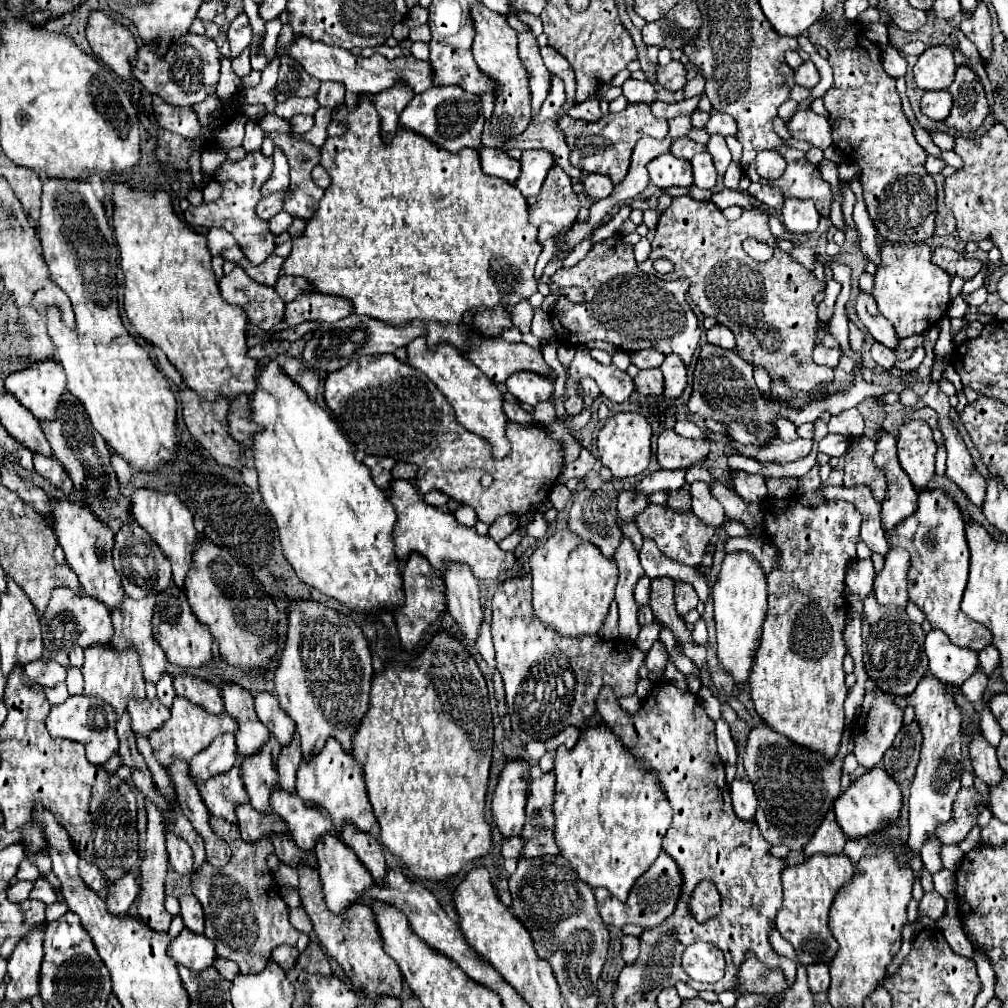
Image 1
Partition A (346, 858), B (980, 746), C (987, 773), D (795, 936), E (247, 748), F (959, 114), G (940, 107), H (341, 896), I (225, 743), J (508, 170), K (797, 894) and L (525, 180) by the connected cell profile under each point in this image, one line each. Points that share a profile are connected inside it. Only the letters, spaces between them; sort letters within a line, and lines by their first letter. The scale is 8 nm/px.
A H
B C
D K
E
F
G
I
J
L

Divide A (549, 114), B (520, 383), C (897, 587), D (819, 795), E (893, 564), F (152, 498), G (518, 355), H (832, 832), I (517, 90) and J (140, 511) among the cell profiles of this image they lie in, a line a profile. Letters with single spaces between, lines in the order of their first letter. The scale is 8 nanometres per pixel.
A
B
C E
D
F J
G
H
I

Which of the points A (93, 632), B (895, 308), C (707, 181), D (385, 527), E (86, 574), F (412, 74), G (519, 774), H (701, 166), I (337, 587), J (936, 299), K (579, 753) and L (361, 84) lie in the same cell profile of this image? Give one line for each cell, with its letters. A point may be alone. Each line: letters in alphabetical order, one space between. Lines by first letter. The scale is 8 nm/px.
A
B J
C H
D I
E
F L
G
K

